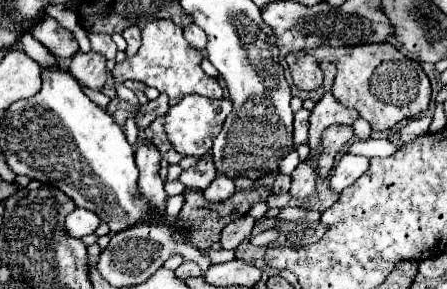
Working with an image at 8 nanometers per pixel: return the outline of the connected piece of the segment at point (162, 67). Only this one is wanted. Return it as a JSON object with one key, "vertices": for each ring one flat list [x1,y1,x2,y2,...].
{"vertices":[[160,19,160,21,150,21,142,29,142,45,138,49,138,55,118,63,112,75,116,75,118,81,134,79,134,81,146,83,148,87,156,87,160,93,166,93,170,97,170,105,176,105,182,97,192,95,192,93,198,93,210,99,222,99,224,91,220,83,208,77,200,69,202,59,204,59,202,53,190,47,190,43,186,43,182,35,182,27,170,23,170,19]]}

